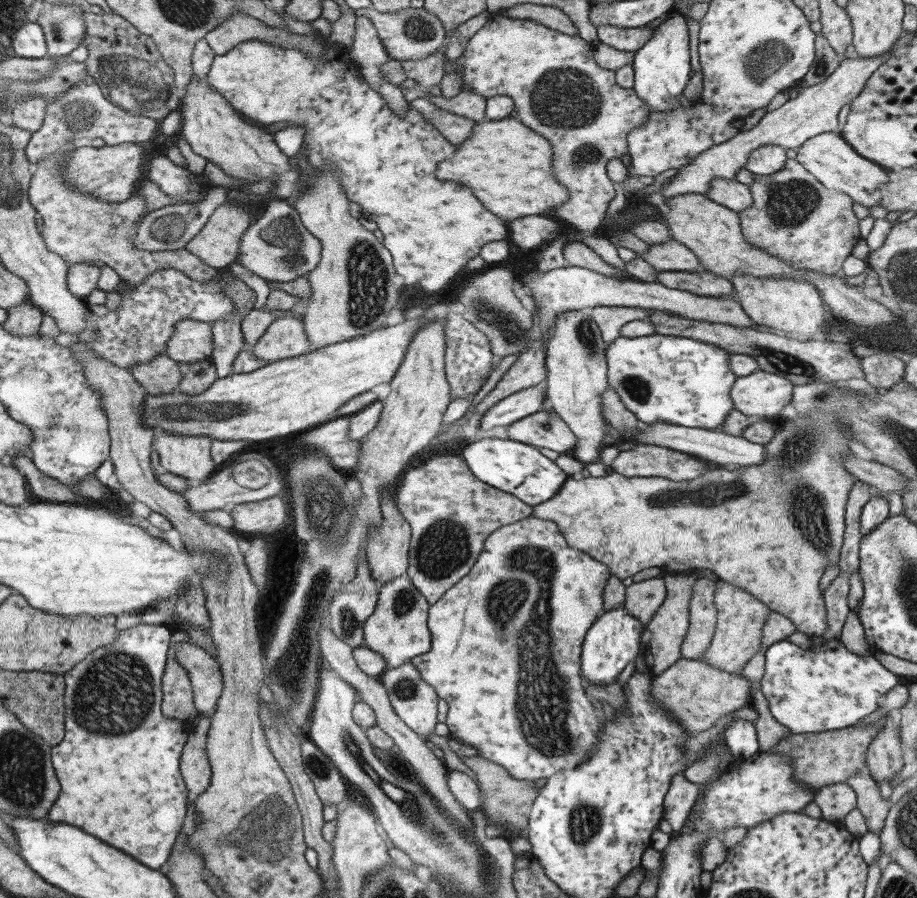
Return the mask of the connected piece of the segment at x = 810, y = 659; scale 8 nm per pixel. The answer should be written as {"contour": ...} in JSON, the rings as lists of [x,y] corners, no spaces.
{"contour":[[[812,636],[811,644],[808,650],[803,650],[785,640],[771,643],[763,652],[764,673],[760,680],[760,691],[769,706],[771,716],[793,734],[823,733],[851,727],[863,716],[877,709],[884,694],[899,682],[899,677],[885,669],[871,654],[853,654],[839,638]]]}

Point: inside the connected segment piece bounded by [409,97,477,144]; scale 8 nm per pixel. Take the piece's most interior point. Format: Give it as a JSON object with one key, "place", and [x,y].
{"place":[455,128]}

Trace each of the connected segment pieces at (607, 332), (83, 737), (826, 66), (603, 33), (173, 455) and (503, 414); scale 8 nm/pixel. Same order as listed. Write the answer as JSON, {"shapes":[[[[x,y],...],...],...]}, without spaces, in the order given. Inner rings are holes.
{"shapes":[[[[596,306],[589,310],[591,320],[600,330],[601,338],[605,344],[614,341],[620,335],[620,328],[633,320],[649,317],[651,311],[642,308],[629,308],[618,306]]],[[[138,624],[117,630],[116,637],[109,644],[91,651],[61,674],[64,681],[64,737],[50,747],[50,759],[61,792],[48,810],[47,821],[73,824],[127,856],[133,854],[137,862],[151,870],[158,869],[168,860],[171,844],[183,829],[189,799],[177,764],[192,729],[191,722],[164,717],[159,710],[161,677],[172,631],[165,624]],[[109,724],[119,724],[123,730],[119,726],[107,730]]],[[[820,33],[814,38],[814,60],[811,61],[809,70],[803,79],[798,82],[798,87],[811,87],[828,78],[829,74],[837,68],[842,58],[829,46],[827,39]]],[[[597,25],[595,27],[597,42],[610,46],[615,50],[623,52],[634,52],[644,42],[650,39],[654,29],[646,28],[645,30],[619,29],[613,25]]],[[[157,430],[153,444],[158,465],[168,474],[185,478],[190,483],[202,482],[214,474],[208,437],[169,435],[169,432]]],[[[536,385],[514,392],[490,406],[481,415],[481,432],[498,426],[510,426],[528,414],[541,411],[543,402],[545,396]]]]}

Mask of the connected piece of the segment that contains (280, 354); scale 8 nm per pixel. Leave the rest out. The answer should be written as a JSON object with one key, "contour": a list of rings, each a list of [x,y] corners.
{"contour":[[[286,316],[275,319],[253,345],[252,355],[267,363],[301,357],[310,350],[302,321]]]}

